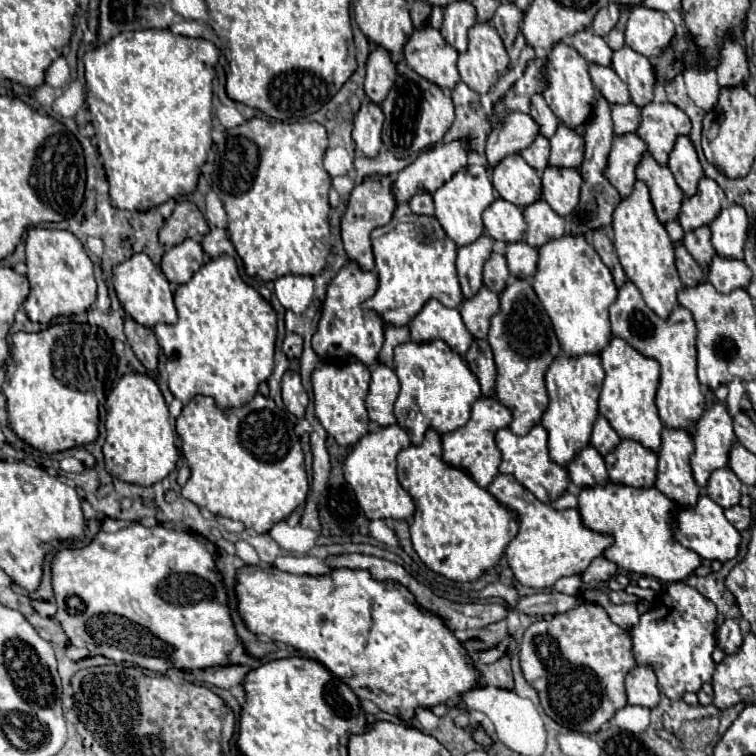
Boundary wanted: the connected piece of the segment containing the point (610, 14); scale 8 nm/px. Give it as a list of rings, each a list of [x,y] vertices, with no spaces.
[[[608,4],[606,8],[602,8],[602,10],[596,14],[596,18],[594,18],[594,22],[592,22],[592,28],[594,28],[596,34],[600,34],[600,36],[604,38],[604,36],[616,26],[618,18],[620,18],[620,8],[618,8],[616,4]]]

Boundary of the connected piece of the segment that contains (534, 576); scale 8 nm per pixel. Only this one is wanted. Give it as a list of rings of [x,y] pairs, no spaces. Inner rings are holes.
[[[498,474],[486,490],[518,518],[520,530],[506,548],[506,560],[514,572],[514,578],[528,588],[552,588],[552,584],[562,576],[582,574],[588,564],[596,556],[602,556],[612,544],[612,536],[588,530],[582,524],[578,510],[556,510],[550,504],[540,502],[530,490],[508,474]]]

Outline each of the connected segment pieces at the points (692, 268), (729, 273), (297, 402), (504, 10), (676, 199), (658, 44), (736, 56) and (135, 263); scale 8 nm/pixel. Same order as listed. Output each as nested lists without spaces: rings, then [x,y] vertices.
[[[676,244],[676,268],[684,286],[698,286],[702,282],[702,268],[694,262],[684,244]]]
[[[716,254],[710,264],[708,280],[720,294],[728,294],[736,288],[748,288],[752,272],[742,260],[728,260]]]
[[[286,370],[284,378],[282,378],[282,400],[284,400],[284,406],[298,418],[304,418],[304,410],[308,406],[308,394],[306,390],[302,388],[302,382],[300,382],[300,374],[298,372],[292,372],[292,370]]]
[[[502,2],[498,6],[492,22],[494,22],[494,26],[496,26],[496,30],[498,30],[498,34],[500,34],[506,48],[512,46],[512,42],[514,42],[518,30],[520,30],[522,16],[524,16],[522,10],[512,2]]]
[[[644,154],[642,162],[636,170],[636,178],[648,186],[658,220],[662,224],[676,220],[684,194],[678,188],[668,166],[660,166],[650,154]]]
[[[636,6],[630,10],[626,42],[638,54],[644,54],[646,58],[658,58],[668,48],[668,42],[672,42],[674,32],[676,26],[666,12],[650,10],[646,6]]]
[[[736,40],[724,42],[722,54],[720,54],[720,66],[716,68],[716,74],[718,74],[720,88],[736,88],[750,82],[748,58]]]
[[[136,254],[130,260],[118,264],[112,270],[112,282],[114,282],[114,290],[116,296],[124,308],[124,312],[134,318],[138,324],[146,326],[146,328],[154,328],[156,324],[176,324],[178,322],[178,314],[174,310],[174,300],[172,300],[172,288],[170,282],[164,278],[162,270],[152,264],[152,260],[146,254]]]

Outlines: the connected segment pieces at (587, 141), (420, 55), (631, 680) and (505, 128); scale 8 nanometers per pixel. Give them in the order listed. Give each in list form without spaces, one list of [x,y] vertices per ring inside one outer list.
[[[598,96],[594,116],[586,124],[586,134],[584,134],[584,162],[580,166],[582,174],[582,192],[580,192],[580,202],[572,214],[570,222],[570,234],[572,236],[588,236],[592,230],[608,228],[612,226],[612,214],[616,206],[622,202],[622,196],[618,190],[604,178],[604,166],[608,166],[608,150],[612,148],[612,118],[610,118],[610,104],[606,102],[604,96]]]
[[[430,26],[416,30],[404,46],[404,58],[416,74],[436,82],[444,90],[454,90],[460,82],[456,68],[458,52],[442,38],[442,34]]]
[[[636,666],[626,676],[626,692],[628,692],[628,704],[632,706],[644,706],[652,710],[660,702],[656,674],[652,672],[650,666]]]
[[[512,112],[504,122],[492,128],[486,140],[488,170],[492,170],[508,154],[520,154],[538,136],[538,124],[522,112]]]

